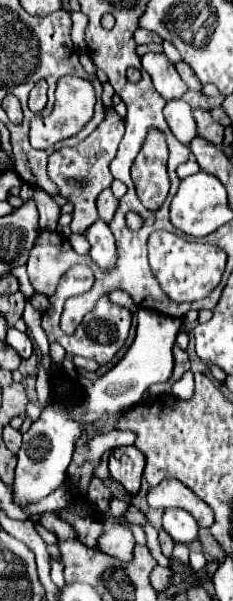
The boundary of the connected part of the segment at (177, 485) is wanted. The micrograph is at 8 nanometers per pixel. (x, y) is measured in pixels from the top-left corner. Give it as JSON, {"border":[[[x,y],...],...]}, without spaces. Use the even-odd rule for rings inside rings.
{"border":[[[165,479],[161,485],[151,487],[147,491],[147,503],[153,509],[185,509],[189,511],[199,527],[211,527],[213,525],[213,511],[211,507],[201,501],[189,487],[185,487],[177,479]]]}

